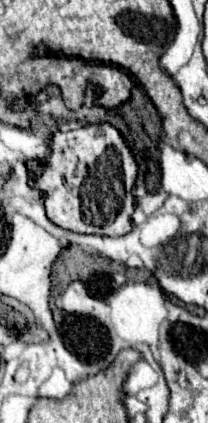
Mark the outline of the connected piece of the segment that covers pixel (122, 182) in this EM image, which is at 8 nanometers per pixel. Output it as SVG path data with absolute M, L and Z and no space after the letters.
M92 124L76 128L70 132L54 132L48 166L40 178L32 178L30 186L46 194L46 216L60 228L80 232L80 234L102 234L102 236L122 236L132 230L134 196L132 188L136 182L138 166L124 144L120 132L110 124Z

